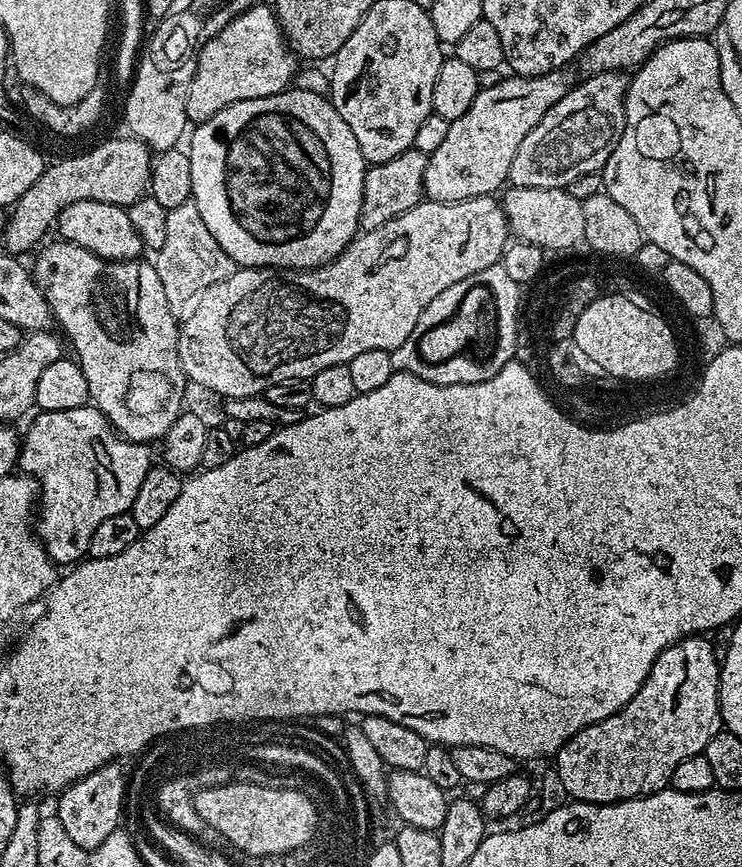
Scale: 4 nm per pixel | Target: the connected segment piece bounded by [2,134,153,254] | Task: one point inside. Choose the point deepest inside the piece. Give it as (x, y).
(116, 171)

